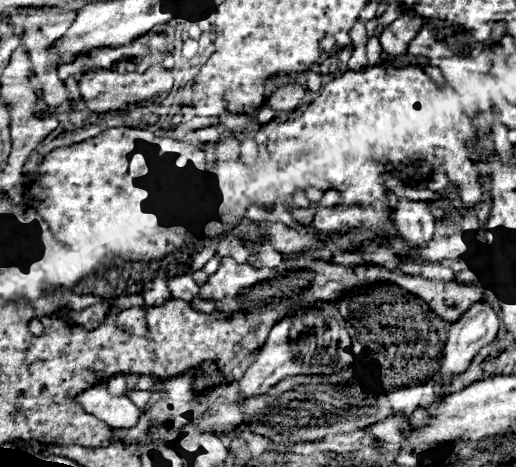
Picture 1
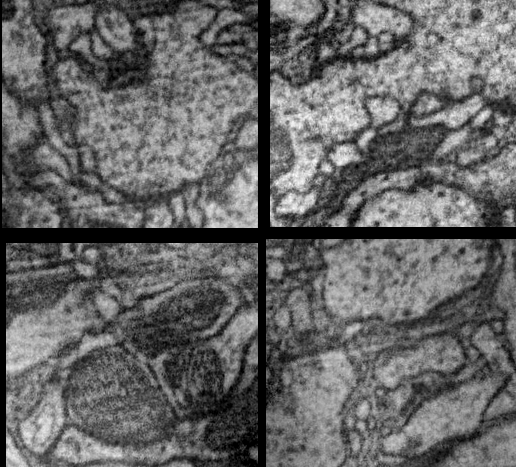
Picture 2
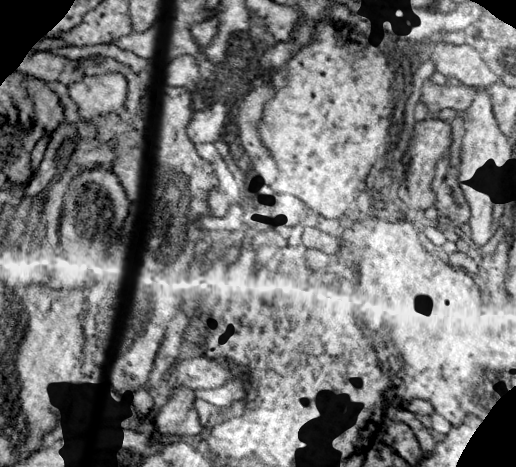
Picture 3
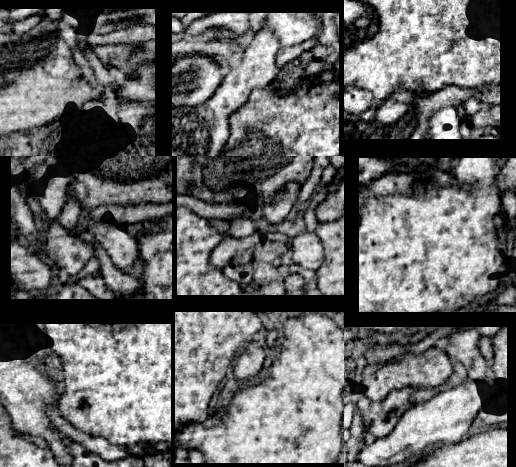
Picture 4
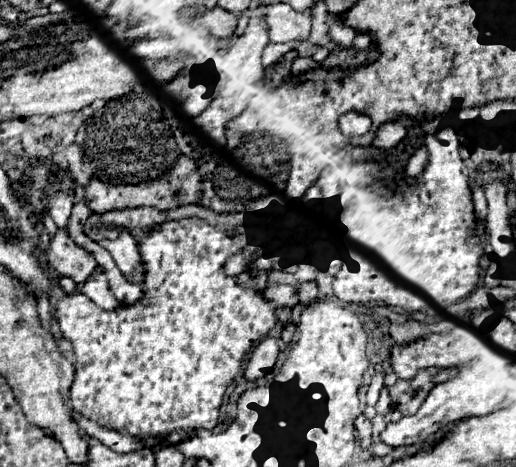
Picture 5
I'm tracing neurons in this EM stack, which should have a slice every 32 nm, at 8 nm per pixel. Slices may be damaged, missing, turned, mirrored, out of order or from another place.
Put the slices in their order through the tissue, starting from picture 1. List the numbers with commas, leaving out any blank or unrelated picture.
1, 2, 3, 4, 5

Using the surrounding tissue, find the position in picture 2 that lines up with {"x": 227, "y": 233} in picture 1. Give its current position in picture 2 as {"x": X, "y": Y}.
{"x": 308, "y": 214}

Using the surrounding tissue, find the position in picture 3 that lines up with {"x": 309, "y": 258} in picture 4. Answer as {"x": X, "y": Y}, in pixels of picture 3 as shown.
{"x": 298, "y": 213}

